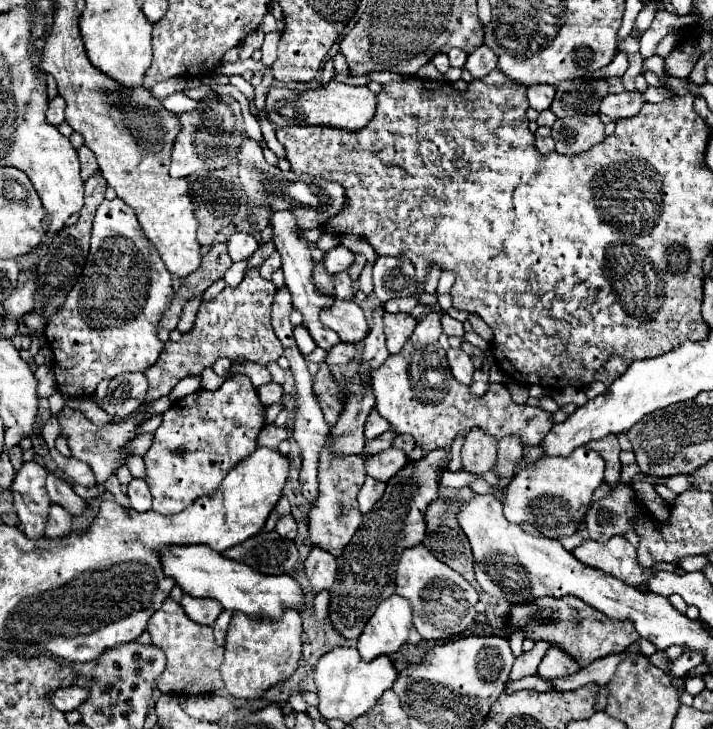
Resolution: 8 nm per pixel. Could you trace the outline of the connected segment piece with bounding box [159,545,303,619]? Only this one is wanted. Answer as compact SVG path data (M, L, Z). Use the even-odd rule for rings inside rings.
M181 545L181 547L161 547L159 559L163 563L165 577L171 577L183 593L191 597L211 597L217 599L223 609L243 611L251 617L271 617L283 615L285 607L303 609L303 593L295 579L289 575L259 575L243 563L235 563L221 553L213 551L209 545Z

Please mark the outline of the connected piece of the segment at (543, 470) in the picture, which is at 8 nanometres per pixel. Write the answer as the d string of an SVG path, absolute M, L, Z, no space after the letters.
M579 447L567 457L543 457L535 467L519 471L507 491L503 501L503 515L511 523L529 523L541 535L549 539L563 539L577 533L579 523L583 521L587 509L591 507L595 489L603 483L605 461L599 453Z

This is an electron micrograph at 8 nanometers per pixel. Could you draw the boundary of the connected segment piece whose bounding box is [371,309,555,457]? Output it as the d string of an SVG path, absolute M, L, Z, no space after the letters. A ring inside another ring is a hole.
M443 309L427 313L403 345L403 351L399 355L391 355L383 367L371 373L377 397L375 409L379 415L391 423L393 431L411 435L415 439L415 447L423 451L423 457L435 449L449 453L453 439L457 435L467 435L471 429L481 429L497 441L507 435L517 435L523 445L539 445L555 425L551 413L539 407L517 405L511 399L509 389L501 383L493 383L483 397L475 399L467 385L453 379L445 351L439 345L443 315Z

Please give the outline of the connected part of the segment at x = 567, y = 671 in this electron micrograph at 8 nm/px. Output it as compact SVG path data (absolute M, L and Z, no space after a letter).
M551 647L551 651L547 651L547 655L543 657L543 663L539 665L539 677L545 679L559 679L565 675L571 675L579 671L579 663L563 649L559 647Z

